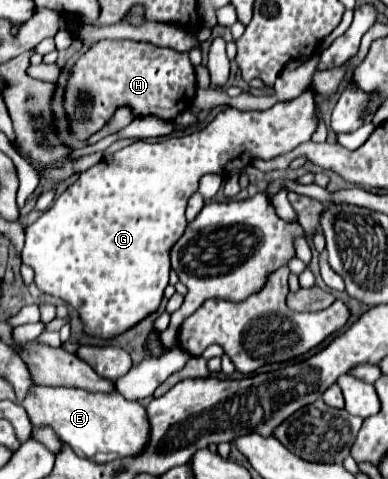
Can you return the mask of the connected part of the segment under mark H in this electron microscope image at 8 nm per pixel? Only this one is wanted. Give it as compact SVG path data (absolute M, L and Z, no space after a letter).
M100 39L70 67L64 87L64 111L70 123L70 131L78 139L88 139L112 119L118 107L128 107L134 117L152 115L164 121L174 121L180 113L192 107L194 95L196 95L196 77L188 53L176 53L172 49L162 49L152 43L140 43L130 39Z

